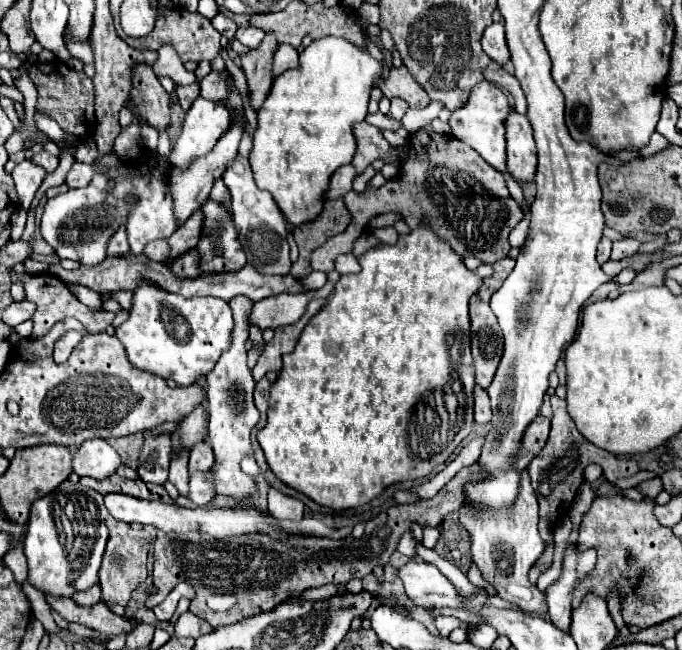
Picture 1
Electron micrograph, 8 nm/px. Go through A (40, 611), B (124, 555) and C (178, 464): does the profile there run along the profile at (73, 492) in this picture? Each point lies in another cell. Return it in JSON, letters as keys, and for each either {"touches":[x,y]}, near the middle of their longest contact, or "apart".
{"A":{"touches":[35,587]},"B":{"touches":[104,549]},"C":"apart"}

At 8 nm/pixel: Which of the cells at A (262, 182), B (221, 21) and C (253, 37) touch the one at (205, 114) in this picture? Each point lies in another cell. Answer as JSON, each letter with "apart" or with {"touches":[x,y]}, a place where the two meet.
{"A":"apart","B":"apart","C":"apart"}

